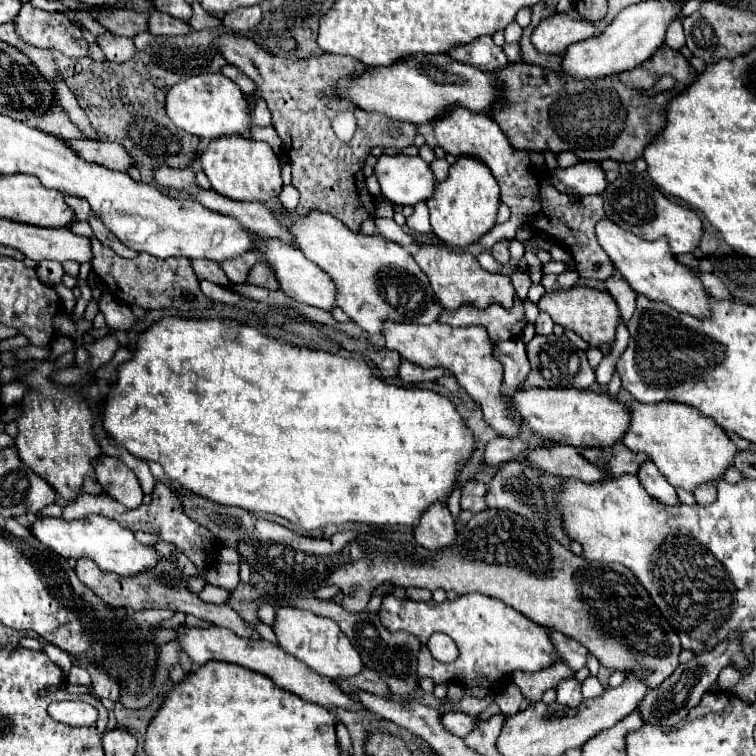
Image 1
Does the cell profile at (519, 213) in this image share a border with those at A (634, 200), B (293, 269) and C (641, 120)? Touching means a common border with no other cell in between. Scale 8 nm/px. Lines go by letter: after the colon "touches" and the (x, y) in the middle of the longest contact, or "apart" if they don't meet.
A: touches (603, 206)
B: apart
C: touches (505, 134)

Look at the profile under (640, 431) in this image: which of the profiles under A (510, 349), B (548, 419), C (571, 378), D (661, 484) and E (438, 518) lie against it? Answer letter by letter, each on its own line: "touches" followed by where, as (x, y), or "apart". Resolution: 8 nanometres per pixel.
A: apart
B: touches (629, 420)
C: apart
D: touches (662, 473)
E: apart

